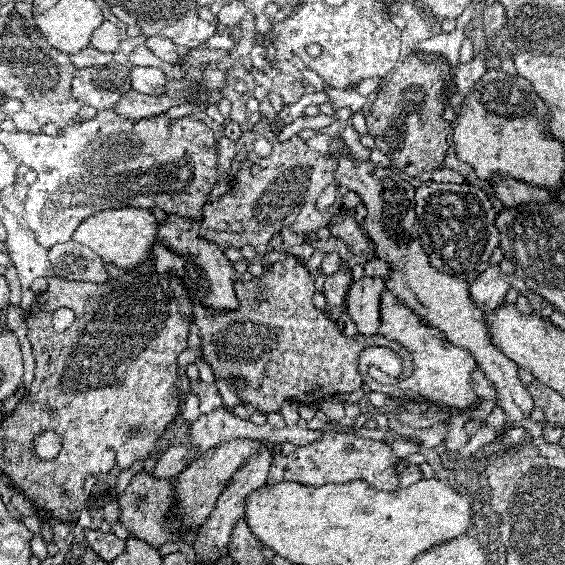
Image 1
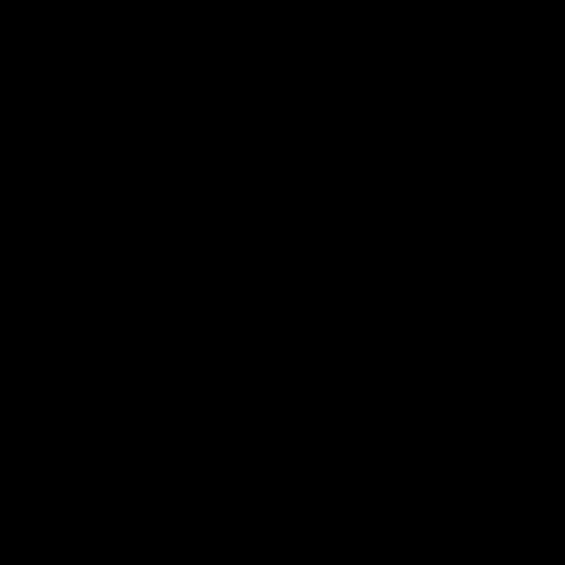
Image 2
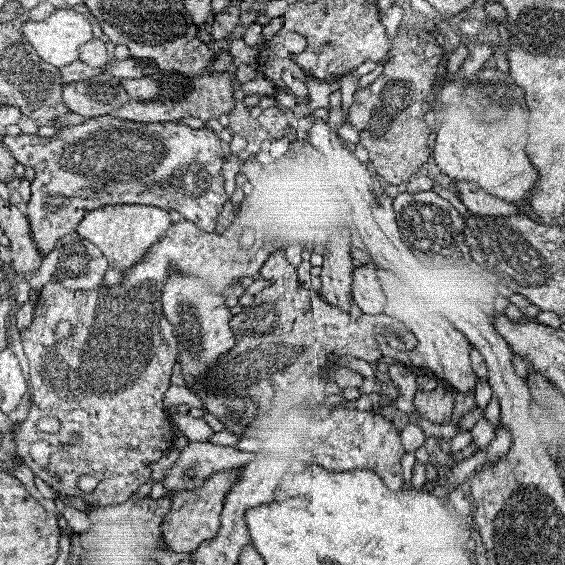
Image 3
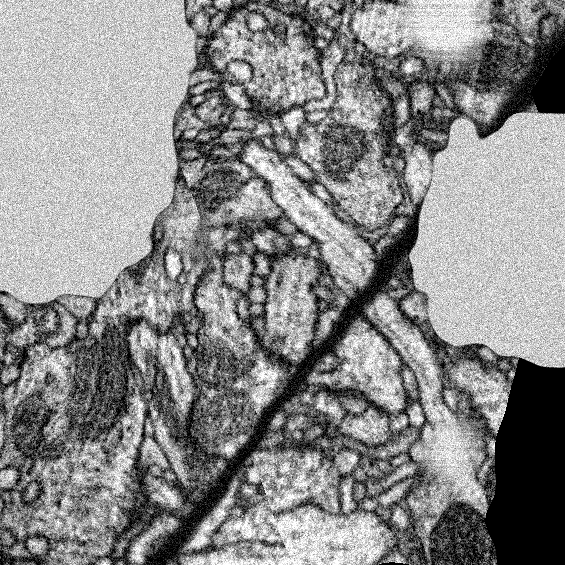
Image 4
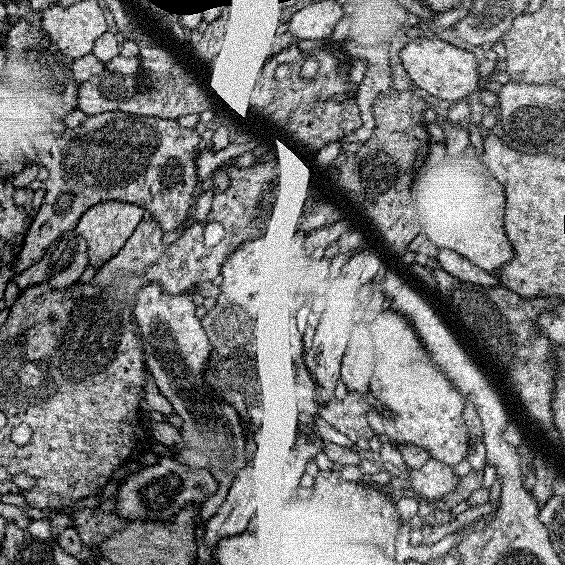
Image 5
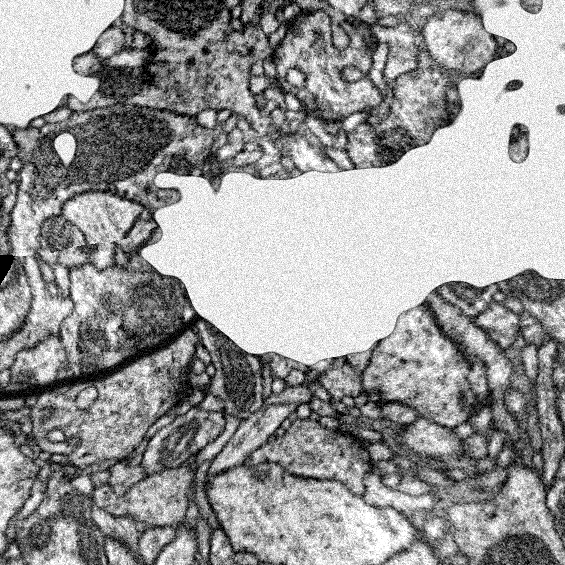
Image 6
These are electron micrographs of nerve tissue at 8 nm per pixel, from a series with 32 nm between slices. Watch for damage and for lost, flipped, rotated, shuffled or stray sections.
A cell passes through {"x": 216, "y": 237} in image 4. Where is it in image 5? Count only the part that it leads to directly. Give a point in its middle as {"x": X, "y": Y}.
{"x": 325, "y": 237}

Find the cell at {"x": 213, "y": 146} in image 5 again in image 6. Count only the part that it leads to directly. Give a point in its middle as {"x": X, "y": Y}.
{"x": 232, "y": 148}

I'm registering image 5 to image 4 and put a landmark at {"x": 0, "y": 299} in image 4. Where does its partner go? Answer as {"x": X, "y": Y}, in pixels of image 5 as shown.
{"x": 34, "y": 233}

